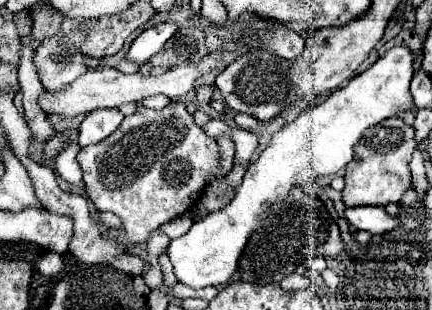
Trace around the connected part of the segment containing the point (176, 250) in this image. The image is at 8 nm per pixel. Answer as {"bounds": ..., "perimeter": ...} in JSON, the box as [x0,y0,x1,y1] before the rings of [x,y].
{"bounds":[167,46,415,288],"perimeter":[[[393,46],[373,66],[351,78],[345,88],[331,92],[325,102],[305,110],[273,134],[269,146],[247,168],[235,198],[225,208],[195,220],[185,236],[171,240],[167,254],[179,282],[191,288],[219,288],[227,284],[239,268],[239,258],[251,234],[267,224],[267,216],[273,212],[273,206],[285,200],[293,186],[303,186],[321,176],[337,174],[349,164],[349,160],[353,160],[353,146],[363,130],[379,124],[399,110],[413,110],[415,104],[409,90],[413,78],[411,64],[411,50],[407,46]]]}

